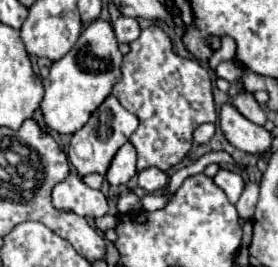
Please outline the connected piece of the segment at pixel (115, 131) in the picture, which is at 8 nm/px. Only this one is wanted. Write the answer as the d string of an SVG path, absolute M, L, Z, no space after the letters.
M108 96L100 106L98 110L90 116L88 124L84 128L80 128L72 140L70 140L70 146L68 146L68 158L72 162L72 166L76 168L76 172L80 176L86 176L86 174L106 174L108 168L110 168L110 162L112 158L116 156L118 148L128 142L128 138L132 136L132 132L136 130L138 126L138 118L128 112L114 96Z

